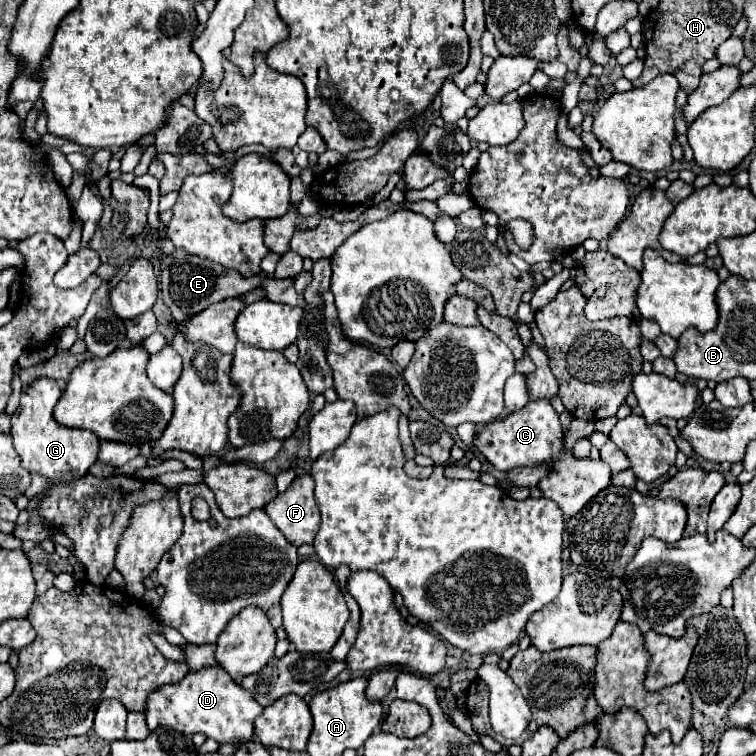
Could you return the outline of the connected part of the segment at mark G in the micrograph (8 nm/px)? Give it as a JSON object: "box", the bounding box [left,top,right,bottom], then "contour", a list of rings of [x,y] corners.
{"box":[12,378,100,482],"contour":[[[36,378],[26,390],[22,390],[22,396],[20,396],[20,406],[18,410],[14,412],[12,416],[12,440],[14,440],[14,448],[18,452],[18,456],[22,458],[22,466],[28,470],[28,472],[38,472],[42,476],[46,476],[48,480],[56,482],[56,480],[74,480],[74,478],[80,478],[88,472],[88,468],[96,462],[96,454],[98,454],[98,446],[100,446],[100,440],[96,434],[92,434],[90,430],[74,430],[74,428],[66,428],[66,426],[60,426],[54,416],[52,416],[52,406],[56,406],[58,398],[60,398],[62,390],[58,386],[56,380],[52,378]]]}

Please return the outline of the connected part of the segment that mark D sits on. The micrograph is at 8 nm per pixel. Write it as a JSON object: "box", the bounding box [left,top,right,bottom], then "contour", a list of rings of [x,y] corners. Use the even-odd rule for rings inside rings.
{"box":[146,666,262,744],"contour":[[[208,666],[204,670],[188,672],[180,682],[160,686],[148,696],[146,724],[148,730],[158,726],[180,730],[182,734],[202,732],[208,738],[214,738],[218,744],[244,740],[248,742],[254,734],[254,720],[262,714],[260,704],[244,690],[240,684],[218,666]]]}

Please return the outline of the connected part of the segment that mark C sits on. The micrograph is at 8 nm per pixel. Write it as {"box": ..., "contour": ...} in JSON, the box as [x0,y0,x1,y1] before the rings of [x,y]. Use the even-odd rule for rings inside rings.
{"box":[474,400,610,516],"contour":[[[536,400],[524,410],[516,410],[516,414],[508,414],[488,426],[482,426],[474,436],[474,448],[496,468],[496,470],[512,470],[520,466],[536,466],[552,462],[546,478],[538,482],[540,492],[546,498],[556,502],[566,516],[576,516],[598,492],[610,486],[610,466],[602,460],[582,458],[578,460],[572,450],[564,446],[564,426],[560,424],[558,412],[552,408],[550,400]]]}

